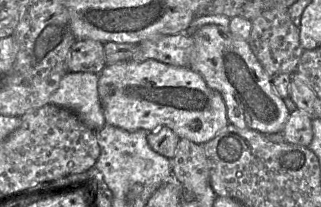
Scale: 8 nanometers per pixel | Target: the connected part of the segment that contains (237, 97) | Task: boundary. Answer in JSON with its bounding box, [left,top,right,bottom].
[190,24,290,134]

